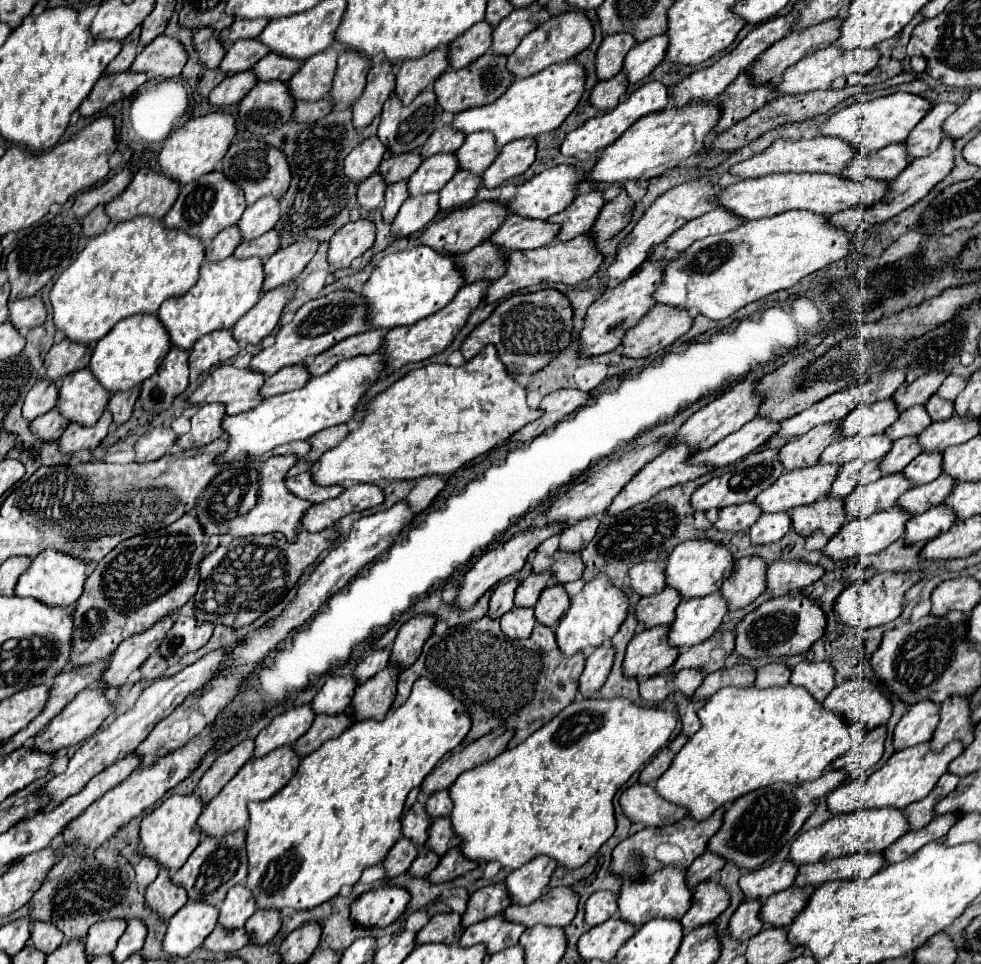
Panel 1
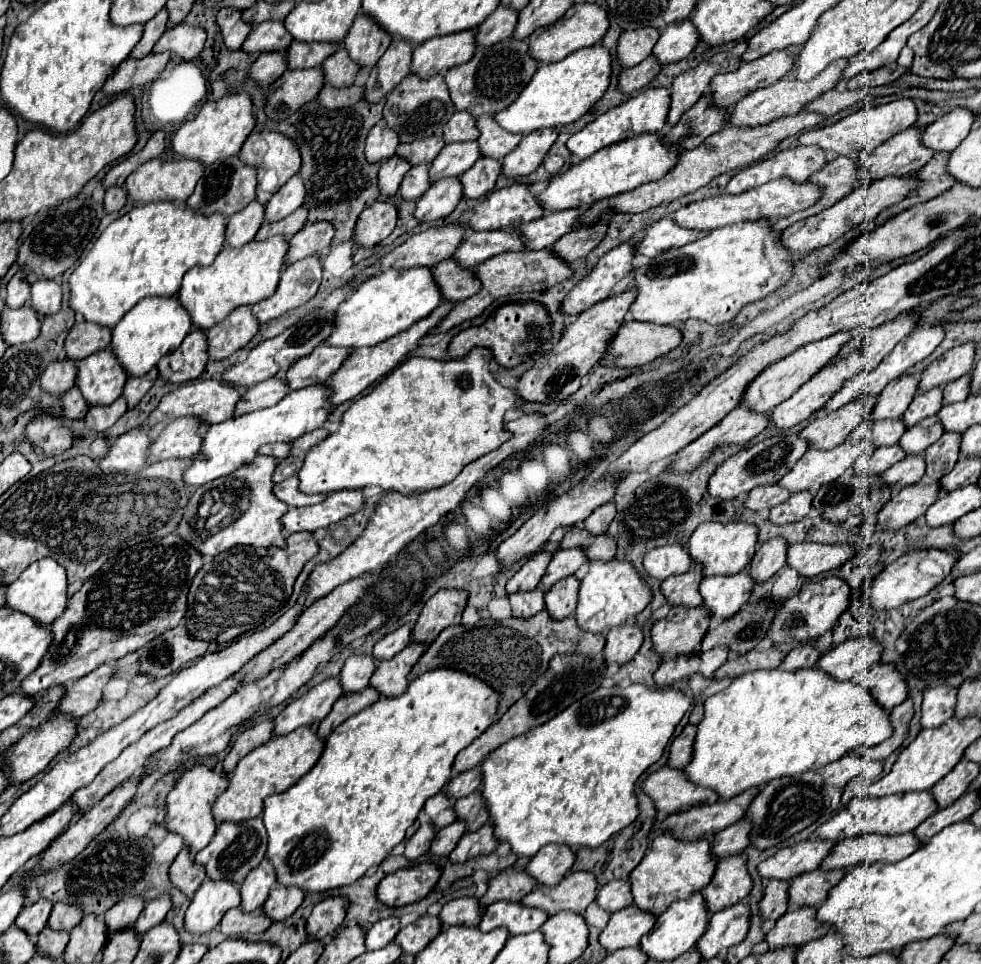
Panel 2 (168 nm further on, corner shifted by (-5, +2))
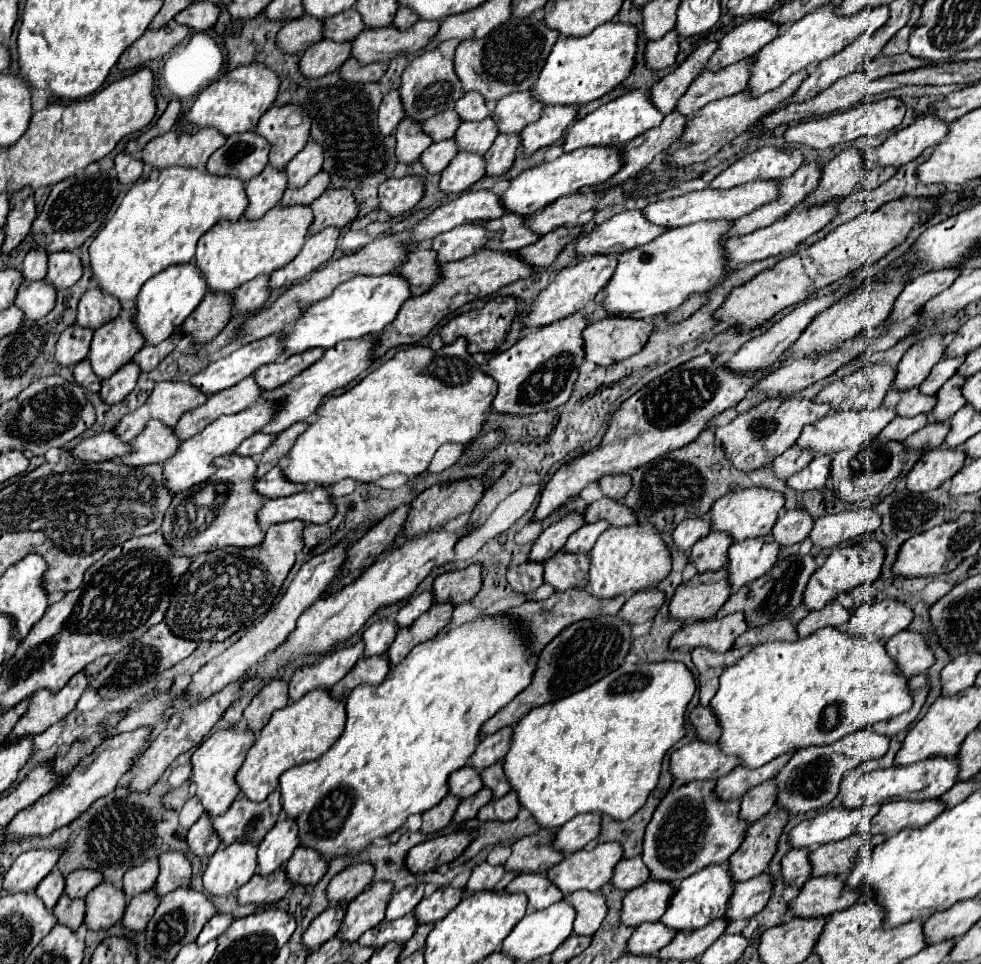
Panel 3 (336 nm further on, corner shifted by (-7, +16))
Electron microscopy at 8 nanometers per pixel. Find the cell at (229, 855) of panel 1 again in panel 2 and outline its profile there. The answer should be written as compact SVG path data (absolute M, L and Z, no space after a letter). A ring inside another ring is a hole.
M252 818L250 822L240 822L240 824L222 822L218 826L212 842L206 848L202 848L194 858L198 864L206 866L208 878L212 878L212 880L228 878L228 880L242 884L242 880L248 876L248 872L264 860L266 846L268 846L268 834L264 830L262 818Z

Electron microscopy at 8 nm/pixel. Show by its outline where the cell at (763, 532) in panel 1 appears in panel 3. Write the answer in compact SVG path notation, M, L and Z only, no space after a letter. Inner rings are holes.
M828 456L814 458L802 472L794 474L786 484L794 492L808 492L808 490L820 490L824 488L830 474L830 460Z

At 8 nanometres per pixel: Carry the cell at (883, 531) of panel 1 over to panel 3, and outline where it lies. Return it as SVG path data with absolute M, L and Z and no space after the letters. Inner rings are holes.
M936 448L924 452L922 458L914 464L914 468L906 476L908 492L928 492L942 486L948 478L952 478L964 466L962 450L946 450Z

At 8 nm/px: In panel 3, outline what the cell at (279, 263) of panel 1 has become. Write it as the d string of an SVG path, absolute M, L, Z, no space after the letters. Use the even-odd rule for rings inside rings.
M342 188L338 192L326 190L318 200L314 200L314 204L310 204L310 208L314 212L314 220L308 228L308 236L324 230L326 226L344 228L358 214L354 196L350 196L350 192L346 192Z

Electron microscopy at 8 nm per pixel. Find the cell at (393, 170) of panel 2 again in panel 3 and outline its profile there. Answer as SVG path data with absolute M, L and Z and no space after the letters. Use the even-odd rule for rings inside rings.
M404 118L396 128L396 158L398 162L410 166L414 164L420 154L432 144L430 136L426 136L420 124L414 124L410 118Z

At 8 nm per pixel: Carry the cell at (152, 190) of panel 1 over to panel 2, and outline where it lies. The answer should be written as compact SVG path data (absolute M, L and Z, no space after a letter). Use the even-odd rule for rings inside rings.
M148 160L146 164L142 164L140 168L136 168L124 188L128 192L128 196L134 202L158 202L158 200L174 200L174 202L184 202L190 198L196 182L202 178L206 166L200 166L200 162L188 162L184 160Z

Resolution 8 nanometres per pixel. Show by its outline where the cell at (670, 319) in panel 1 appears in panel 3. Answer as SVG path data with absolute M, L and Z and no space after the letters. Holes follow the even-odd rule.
M606 316L604 320L586 326L586 360L608 366L612 362L634 356L646 346L652 332L654 324L642 318Z

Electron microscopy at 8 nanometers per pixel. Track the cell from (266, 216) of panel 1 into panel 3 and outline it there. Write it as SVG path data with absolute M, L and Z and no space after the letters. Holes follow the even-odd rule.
M310 140L306 148L298 152L286 166L288 188L306 186L308 180L320 172L320 168L322 168L322 148L318 148L318 144Z

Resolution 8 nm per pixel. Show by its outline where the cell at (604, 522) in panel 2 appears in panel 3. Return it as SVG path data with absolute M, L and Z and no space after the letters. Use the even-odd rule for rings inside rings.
M630 474L628 476L606 476L606 480L600 480L600 488L606 498L622 502L626 492L630 490Z

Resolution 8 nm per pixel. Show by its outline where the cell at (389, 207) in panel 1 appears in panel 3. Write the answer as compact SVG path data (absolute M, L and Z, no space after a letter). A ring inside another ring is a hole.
M442 140L442 142L436 142L436 144L430 144L422 156L420 156L420 164L422 168L428 172L428 174L440 174L448 164L450 160L456 156L456 144L454 140Z

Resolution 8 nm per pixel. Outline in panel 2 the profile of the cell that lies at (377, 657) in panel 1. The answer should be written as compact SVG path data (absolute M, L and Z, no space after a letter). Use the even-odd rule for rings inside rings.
M404 624L398 630L386 634L380 642L376 642L376 646L374 646L374 658L376 660L392 658L400 650L404 650L410 644L410 640L412 640L412 624Z

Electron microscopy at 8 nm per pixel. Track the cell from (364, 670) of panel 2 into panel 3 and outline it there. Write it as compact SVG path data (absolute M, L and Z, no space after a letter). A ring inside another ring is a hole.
M384 620L384 622L374 622L370 624L364 634L364 656L380 656L388 650L388 646L394 642L396 638L396 628L392 620Z

